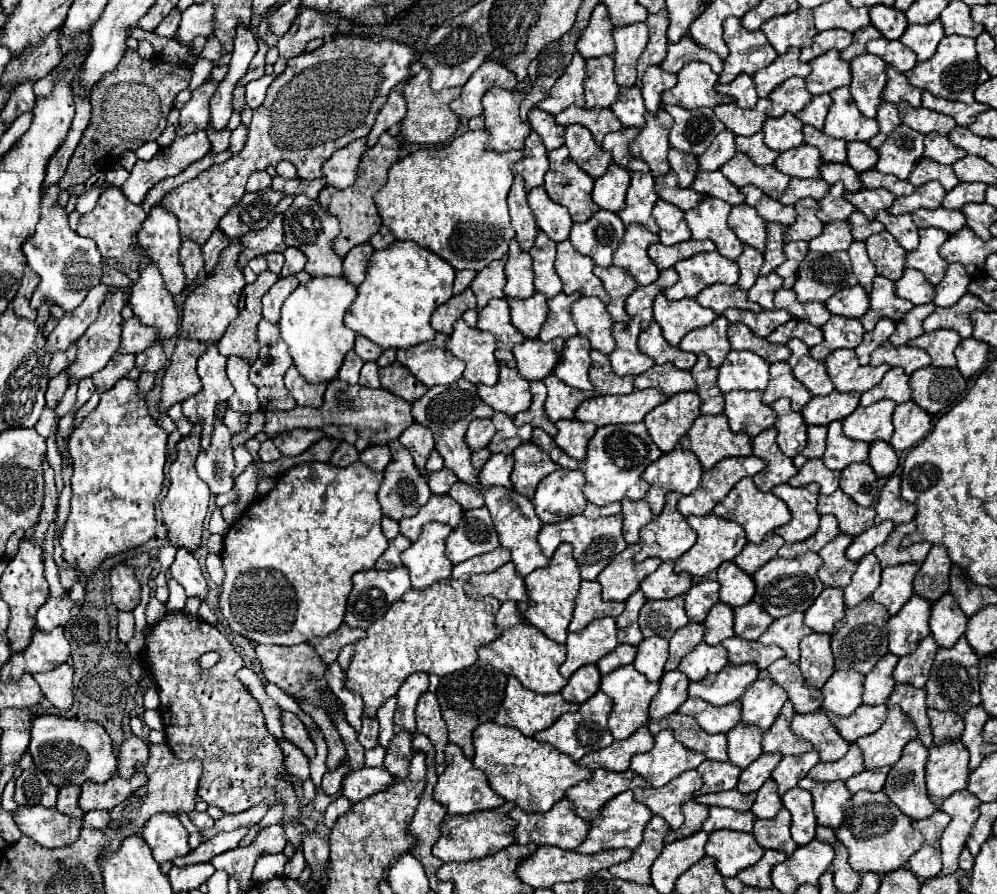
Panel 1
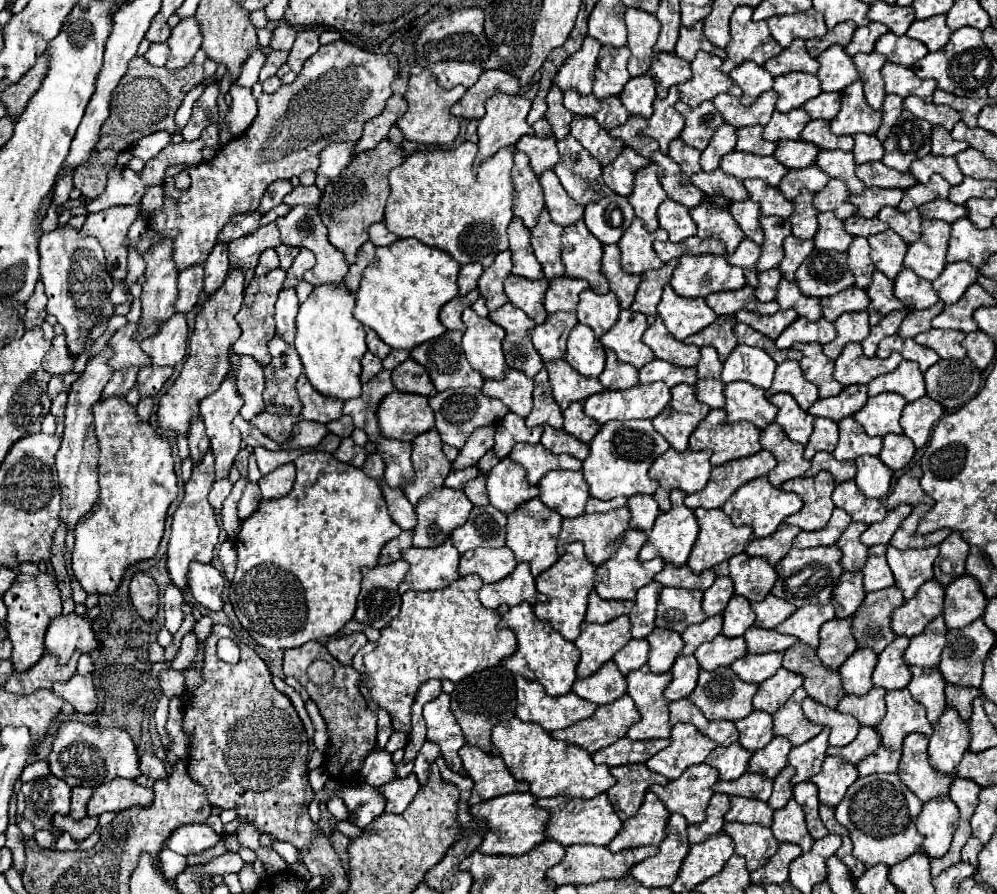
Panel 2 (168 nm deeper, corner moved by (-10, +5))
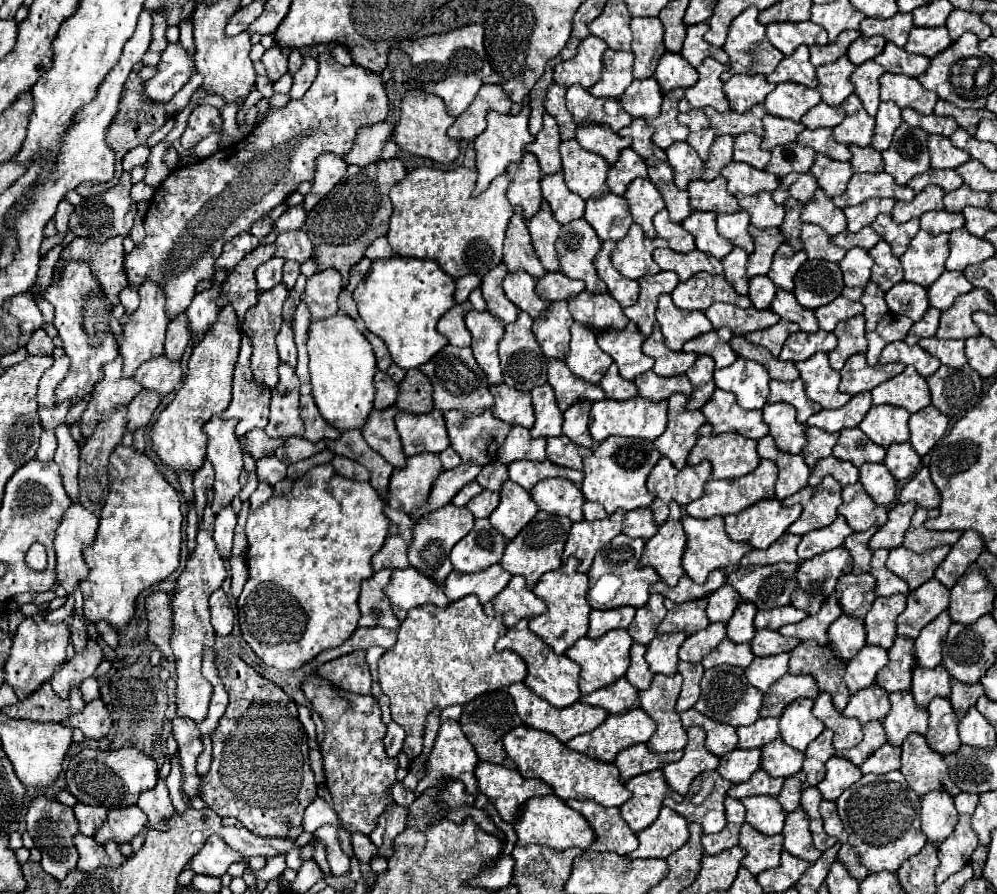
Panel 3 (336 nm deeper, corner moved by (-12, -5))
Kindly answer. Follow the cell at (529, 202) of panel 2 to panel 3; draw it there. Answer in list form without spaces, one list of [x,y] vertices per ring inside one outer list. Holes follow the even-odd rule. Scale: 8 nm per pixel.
[[[524,153],[520,163],[510,163],[506,169],[510,175],[510,187],[506,191],[506,197],[512,207],[522,207],[524,219],[532,219],[542,205],[542,193],[540,193],[540,179],[544,177],[538,161],[532,153]]]

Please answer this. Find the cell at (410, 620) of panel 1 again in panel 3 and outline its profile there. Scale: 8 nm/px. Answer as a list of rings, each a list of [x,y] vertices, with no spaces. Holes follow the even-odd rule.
[[[476,595],[448,603],[446,609],[422,605],[408,611],[398,639],[378,661],[378,681],[390,699],[392,721],[406,731],[402,751],[414,759],[422,751],[424,719],[438,707],[464,705],[476,695],[524,681],[526,663],[514,651],[496,651],[494,643],[506,633],[502,619],[488,617]]]

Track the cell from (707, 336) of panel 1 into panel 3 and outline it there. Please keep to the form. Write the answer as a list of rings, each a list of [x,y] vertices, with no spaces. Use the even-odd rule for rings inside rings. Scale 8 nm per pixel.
[[[714,329],[710,333],[690,339],[684,345],[684,351],[692,351],[698,355],[710,355],[716,361],[716,369],[722,369],[722,367],[732,365],[738,359],[730,347],[730,339],[732,339],[730,329]]]

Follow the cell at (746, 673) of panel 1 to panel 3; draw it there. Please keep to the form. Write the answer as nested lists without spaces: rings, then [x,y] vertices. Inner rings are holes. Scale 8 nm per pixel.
[[[780,653],[772,657],[756,657],[746,669],[748,681],[764,693],[774,681],[778,681],[786,673],[788,673],[788,653]]]

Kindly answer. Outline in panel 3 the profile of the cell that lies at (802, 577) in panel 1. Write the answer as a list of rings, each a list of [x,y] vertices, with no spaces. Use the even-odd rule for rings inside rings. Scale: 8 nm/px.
[[[844,547],[802,561],[796,571],[796,589],[790,597],[790,605],[800,607],[808,615],[816,615],[822,603],[834,593],[838,577],[850,571],[852,559]]]

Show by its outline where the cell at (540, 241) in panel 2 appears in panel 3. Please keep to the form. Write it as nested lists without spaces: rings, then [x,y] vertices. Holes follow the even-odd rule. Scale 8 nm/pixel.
[[[544,201],[540,211],[526,223],[528,223],[530,237],[532,237],[532,245],[536,249],[536,255],[540,259],[540,263],[544,265],[544,269],[550,271],[550,273],[560,271],[560,263],[558,263],[554,243],[558,239],[558,233],[560,233],[562,225],[554,219],[548,203]]]

